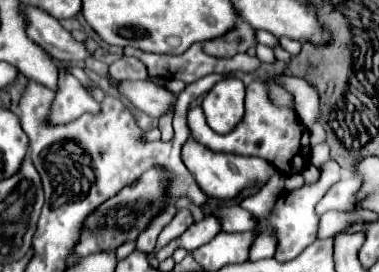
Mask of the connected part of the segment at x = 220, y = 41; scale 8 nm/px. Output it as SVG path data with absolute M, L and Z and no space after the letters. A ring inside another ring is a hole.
M237 21L237 25L223 37L203 41L203 51L213 57L233 57L237 53L245 53L253 45L255 45L253 27L247 25L245 21Z

